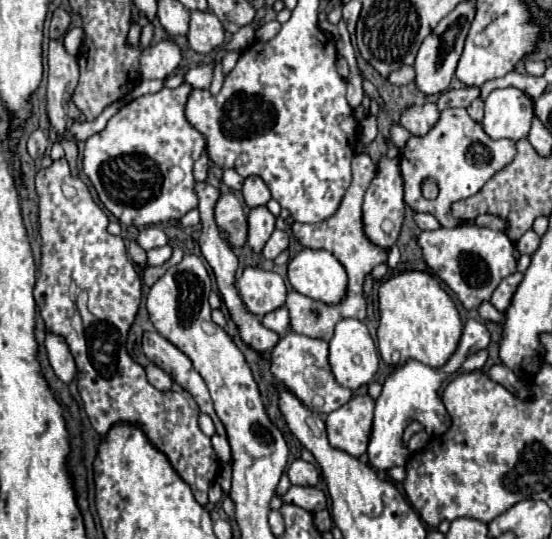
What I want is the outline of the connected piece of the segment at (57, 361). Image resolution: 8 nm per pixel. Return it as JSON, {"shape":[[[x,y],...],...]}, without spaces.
{"shape":[[[49,331],[45,337],[45,349],[47,349],[47,355],[49,355],[49,361],[51,361],[55,375],[61,381],[71,383],[75,377],[75,361],[73,361],[73,355],[71,355],[65,339],[61,335]]]}

